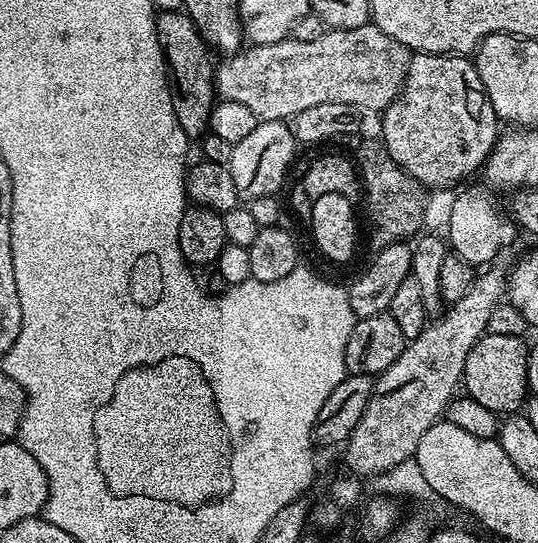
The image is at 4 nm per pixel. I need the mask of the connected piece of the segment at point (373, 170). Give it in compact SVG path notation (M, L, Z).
M373 136L363 141L353 155L354 165L359 171L361 192L371 226L371 244L374 251L389 247L391 243L414 239L419 233L427 206L426 187L418 184L391 160L385 145Z

